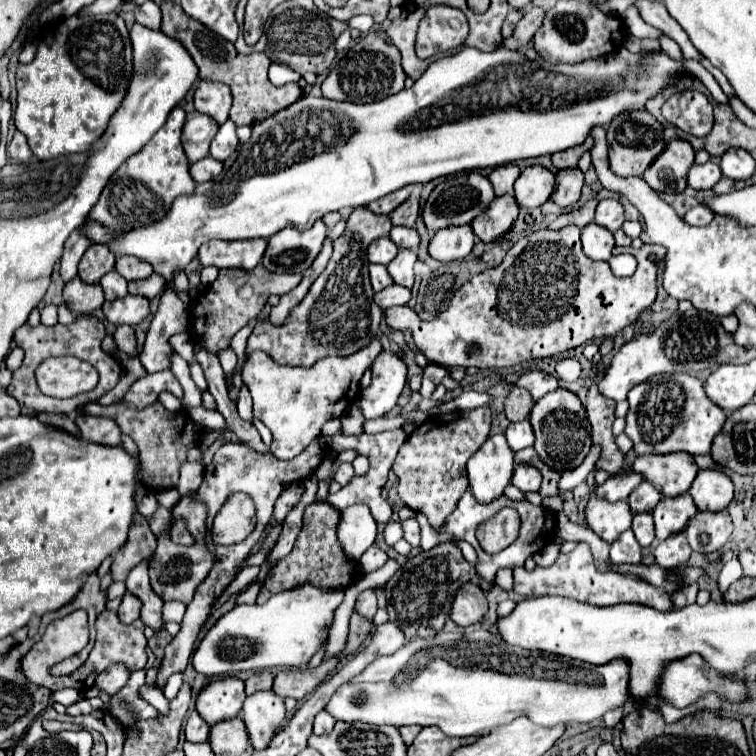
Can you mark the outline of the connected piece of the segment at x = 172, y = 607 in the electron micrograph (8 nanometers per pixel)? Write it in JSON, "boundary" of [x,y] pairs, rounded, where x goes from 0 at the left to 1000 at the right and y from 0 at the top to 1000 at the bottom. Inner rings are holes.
{"boundary":[[[234,795],[218,798],[218,803],[216,803],[216,819],[218,819],[218,821],[239,824],[242,813],[245,813],[245,800],[242,800],[242,798],[234,798]]]}

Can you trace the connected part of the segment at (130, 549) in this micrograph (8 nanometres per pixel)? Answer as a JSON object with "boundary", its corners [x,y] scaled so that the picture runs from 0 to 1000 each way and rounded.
{"boundary":[[[181,679],[179,681],[179,697],[171,702],[171,713],[163,721],[163,729],[157,729],[147,745],[147,763],[149,769],[165,769],[171,755],[184,747],[192,739],[200,739],[208,724],[208,710],[200,705],[197,692]]]}

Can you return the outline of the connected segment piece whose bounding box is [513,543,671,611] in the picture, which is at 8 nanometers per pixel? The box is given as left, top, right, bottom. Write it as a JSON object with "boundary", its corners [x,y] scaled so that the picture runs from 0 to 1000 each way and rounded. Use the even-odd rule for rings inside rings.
{"boundary":[[[766,718],[755,731],[742,731],[737,742],[726,750],[708,750],[705,755],[697,755],[692,750],[679,755],[679,782],[692,790],[718,790],[718,787],[742,787],[753,790],[769,798],[782,798],[790,803],[806,803],[816,798],[848,798],[866,803],[872,808],[888,806],[888,790],[882,784],[874,784],[861,771],[840,766],[835,761],[821,761],[813,755],[792,755],[784,747],[782,726],[776,718]]]}

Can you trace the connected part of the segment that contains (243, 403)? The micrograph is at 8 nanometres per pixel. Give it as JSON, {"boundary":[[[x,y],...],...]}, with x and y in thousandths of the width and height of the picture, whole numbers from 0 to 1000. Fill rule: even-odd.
{"boundary":[[[319,512],[316,517],[316,530],[313,530],[313,541],[316,541],[316,549],[321,557],[327,560],[335,560],[335,546],[332,546],[332,522],[324,512]]]}

